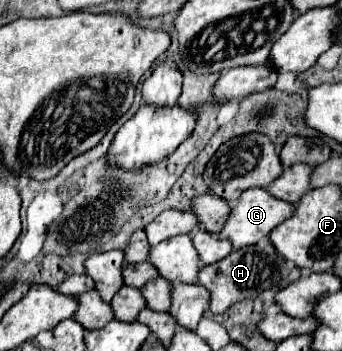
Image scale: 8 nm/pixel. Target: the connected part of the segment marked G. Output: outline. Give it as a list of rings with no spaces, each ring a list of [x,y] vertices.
[[[248,188],[240,198],[238,204],[232,208],[232,214],[226,222],[226,226],[222,228],[222,232],[218,234],[220,238],[228,238],[236,248],[242,246],[250,246],[256,244],[260,238],[268,236],[280,222],[284,222],[286,218],[292,216],[292,210],[296,210],[294,204],[290,202],[280,202],[278,198],[272,198],[272,194],[268,194],[266,188]]]

